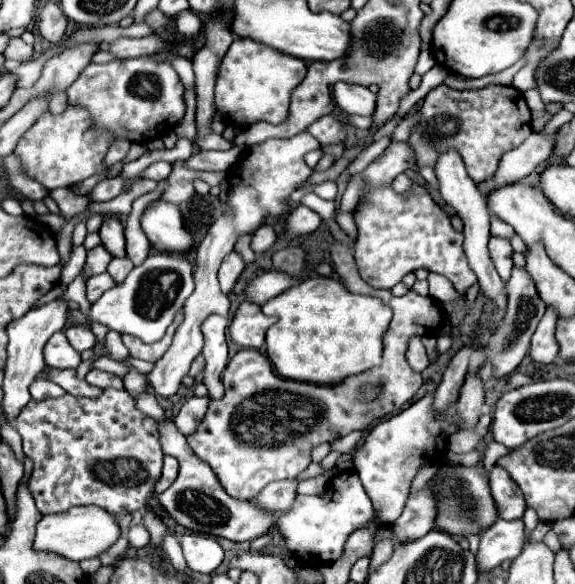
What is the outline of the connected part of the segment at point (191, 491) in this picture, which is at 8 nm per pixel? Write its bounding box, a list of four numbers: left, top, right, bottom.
[157,420,279,542]

